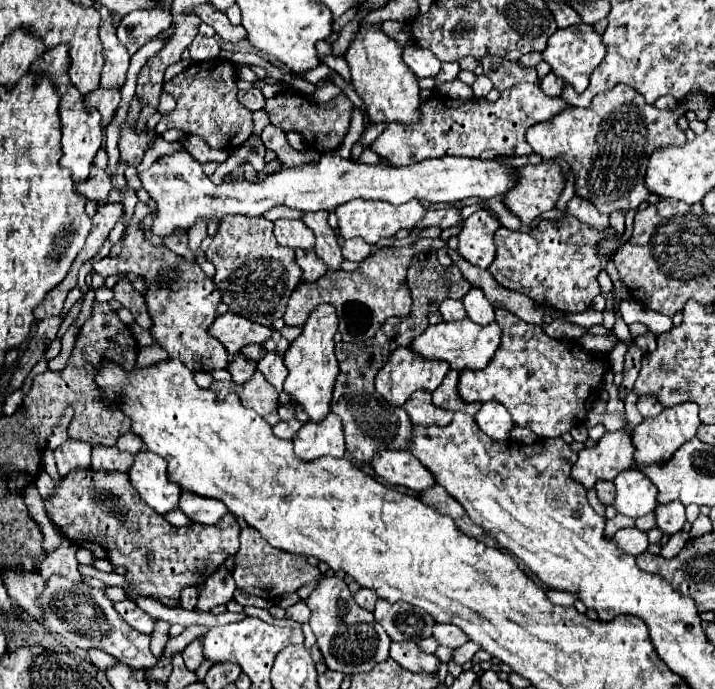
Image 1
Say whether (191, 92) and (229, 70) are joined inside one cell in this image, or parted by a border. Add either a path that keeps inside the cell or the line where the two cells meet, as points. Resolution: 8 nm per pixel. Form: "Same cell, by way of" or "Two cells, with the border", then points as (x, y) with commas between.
Same cell, by way of (214, 74)

